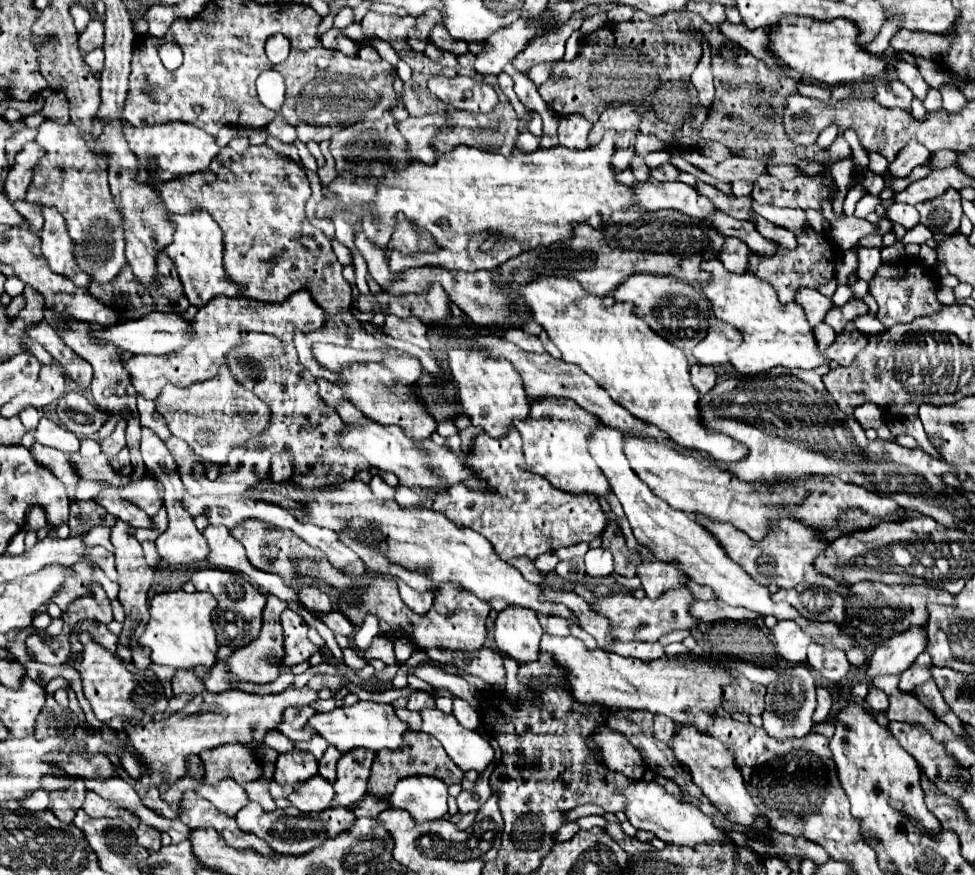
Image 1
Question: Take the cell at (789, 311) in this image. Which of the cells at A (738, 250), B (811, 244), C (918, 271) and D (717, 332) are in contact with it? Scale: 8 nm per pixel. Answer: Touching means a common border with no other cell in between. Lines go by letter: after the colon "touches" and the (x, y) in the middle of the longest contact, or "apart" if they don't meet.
A: touches (722, 263)
B: touches (772, 288)
C: apart
D: touches (736, 328)

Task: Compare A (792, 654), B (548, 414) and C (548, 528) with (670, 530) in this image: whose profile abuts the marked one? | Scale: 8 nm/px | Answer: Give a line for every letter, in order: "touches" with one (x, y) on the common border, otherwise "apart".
A: touches (799, 625)
B: touches (594, 459)
C: apart

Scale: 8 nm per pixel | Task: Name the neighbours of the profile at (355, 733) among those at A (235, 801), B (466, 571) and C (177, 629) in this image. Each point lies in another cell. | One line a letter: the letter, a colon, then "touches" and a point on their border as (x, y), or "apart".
A: apart
B: apart
C: apart

